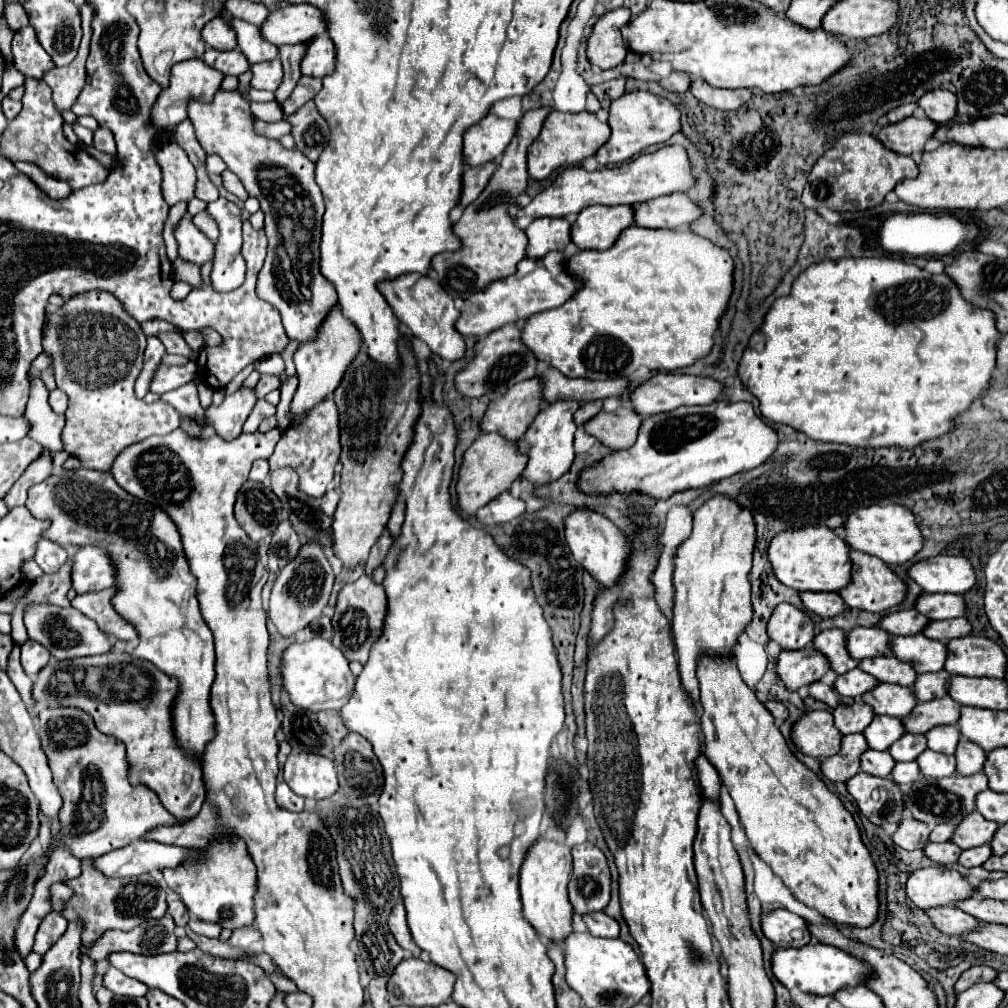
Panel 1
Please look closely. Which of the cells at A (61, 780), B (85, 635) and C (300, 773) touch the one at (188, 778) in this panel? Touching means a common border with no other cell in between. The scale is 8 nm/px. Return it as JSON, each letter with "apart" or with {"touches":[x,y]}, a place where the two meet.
{"A":{"touches":[125,754]},"B":{"touches":[85,656]},"C":"apart"}

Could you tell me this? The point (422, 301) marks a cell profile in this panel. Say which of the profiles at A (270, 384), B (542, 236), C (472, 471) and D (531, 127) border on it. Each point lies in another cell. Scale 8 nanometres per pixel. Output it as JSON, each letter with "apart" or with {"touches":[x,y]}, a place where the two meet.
{"A":"apart","B":"apart","C":"apart","D":{"touches":[445,291]}}

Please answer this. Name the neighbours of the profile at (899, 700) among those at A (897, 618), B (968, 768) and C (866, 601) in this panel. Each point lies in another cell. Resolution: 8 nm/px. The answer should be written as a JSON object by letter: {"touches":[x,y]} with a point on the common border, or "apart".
{"A":"apart","B":"apart","C":"apart"}

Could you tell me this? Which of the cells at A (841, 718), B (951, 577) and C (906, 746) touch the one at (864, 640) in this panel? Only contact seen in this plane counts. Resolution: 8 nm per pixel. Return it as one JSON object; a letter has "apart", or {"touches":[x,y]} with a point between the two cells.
{"A":"apart","B":"apart","C":"apart"}

